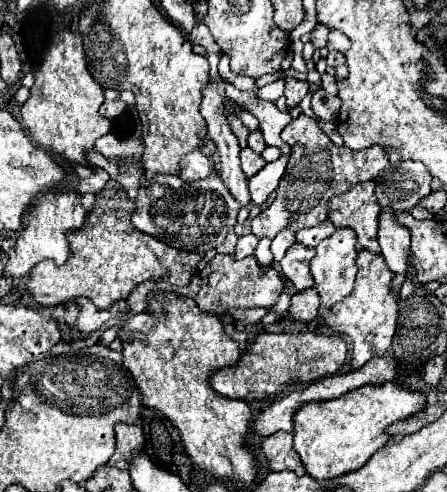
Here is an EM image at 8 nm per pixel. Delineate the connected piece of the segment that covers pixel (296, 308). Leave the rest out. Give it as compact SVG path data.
M306 289L306 291L296 293L296 295L292 297L292 305L290 305L288 313L290 313L290 317L292 317L294 321L308 323L308 321L316 319L318 307L320 307L318 291L316 291L316 289Z

